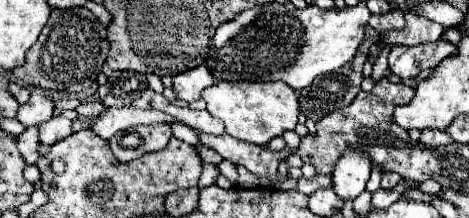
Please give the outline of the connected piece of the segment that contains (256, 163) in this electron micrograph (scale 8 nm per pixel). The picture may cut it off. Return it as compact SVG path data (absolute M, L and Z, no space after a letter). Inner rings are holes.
M198 131L198 139L202 145L214 149L216 153L220 153L224 159L244 165L250 173L258 175L258 177L268 177L272 181L272 187L276 189L294 189L294 179L286 179L284 183L278 183L278 165L280 161L286 161L288 155L298 155L298 149L292 147L284 147L282 151L270 151L268 147L258 147L258 145L248 145L242 143L230 135L222 135L222 137L212 137L206 135L202 131Z

